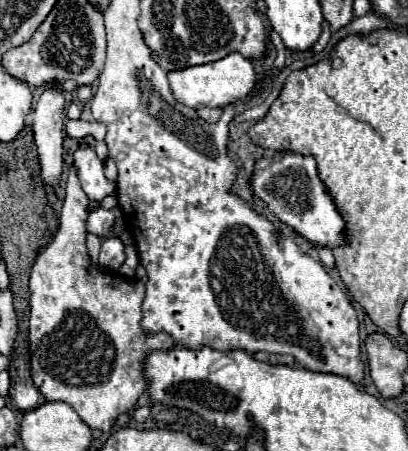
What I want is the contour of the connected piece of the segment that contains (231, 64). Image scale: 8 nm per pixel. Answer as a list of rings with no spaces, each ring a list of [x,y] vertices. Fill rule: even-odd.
[[[233,52],[217,62],[209,62],[209,64],[199,64],[199,66],[189,66],[183,70],[171,70],[167,72],[169,76],[169,84],[173,90],[173,96],[177,102],[189,106],[189,108],[223,108],[231,102],[235,102],[237,98],[245,96],[251,92],[251,88],[255,86],[257,80],[257,72],[253,68],[253,62],[243,58],[239,52]]]

